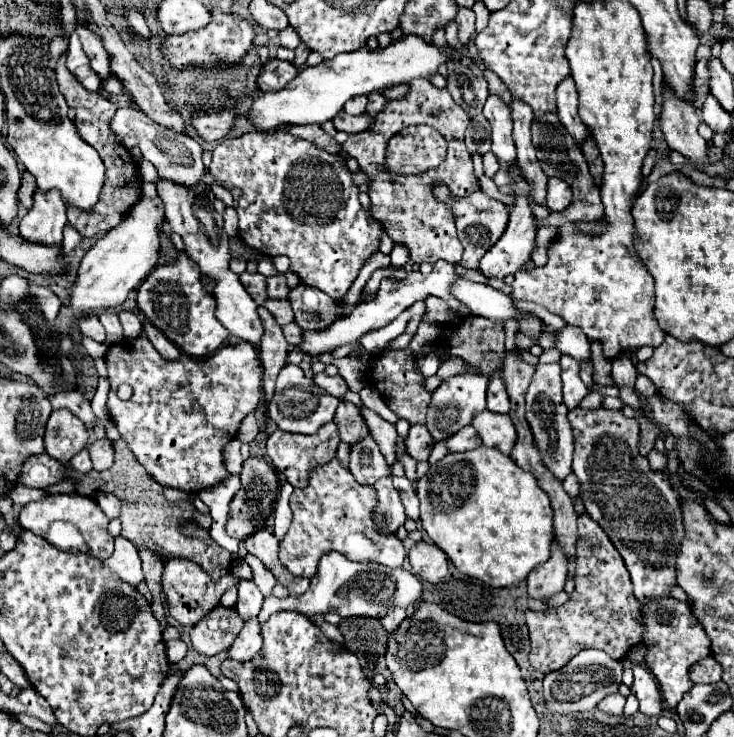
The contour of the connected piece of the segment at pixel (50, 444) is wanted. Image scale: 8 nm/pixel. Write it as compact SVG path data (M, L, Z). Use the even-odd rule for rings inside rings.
M54 409L50 413L44 433L44 449L52 459L60 463L70 461L80 449L86 447L86 441L88 431L74 413L68 409Z

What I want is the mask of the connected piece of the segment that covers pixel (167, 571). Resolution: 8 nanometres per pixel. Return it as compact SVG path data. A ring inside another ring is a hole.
M172 559L164 565L164 575L162 575L162 589L166 593L168 599L168 613L170 617L174 617L176 621L180 621L180 625L196 625L208 611L212 611L218 603L220 597L224 595L224 591L236 581L236 577L232 573L220 577L218 581L212 581L210 575L206 575L194 561L186 561L186 559Z

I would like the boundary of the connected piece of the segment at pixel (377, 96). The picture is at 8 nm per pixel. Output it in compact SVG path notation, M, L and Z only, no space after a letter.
M374 91L374 95L368 95L368 105L366 105L366 113L368 113L370 117L376 117L376 115L378 115L380 111L382 111L384 103L386 103L384 95L382 95L382 93L378 93L378 91Z

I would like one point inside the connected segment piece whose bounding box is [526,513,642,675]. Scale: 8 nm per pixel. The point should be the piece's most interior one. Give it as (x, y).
(602, 613)

